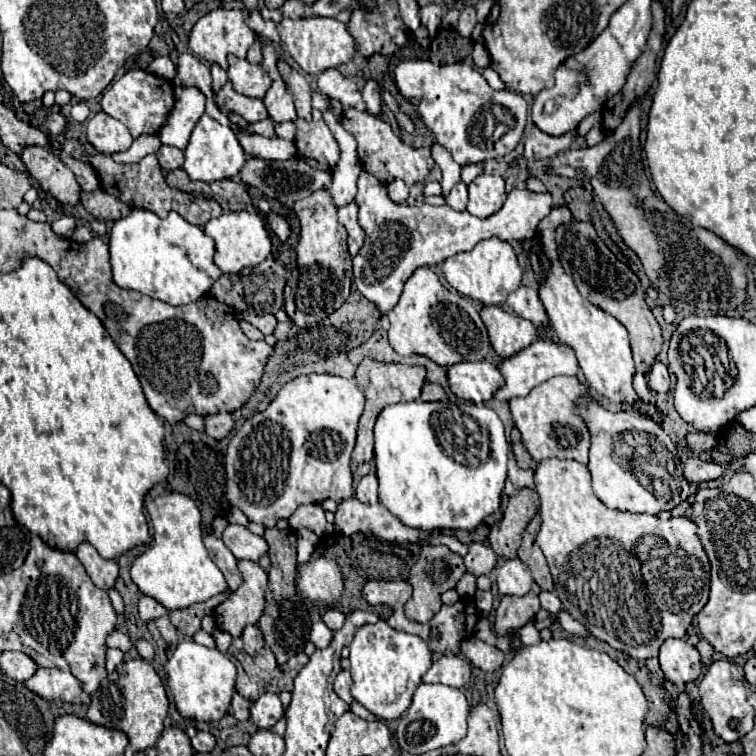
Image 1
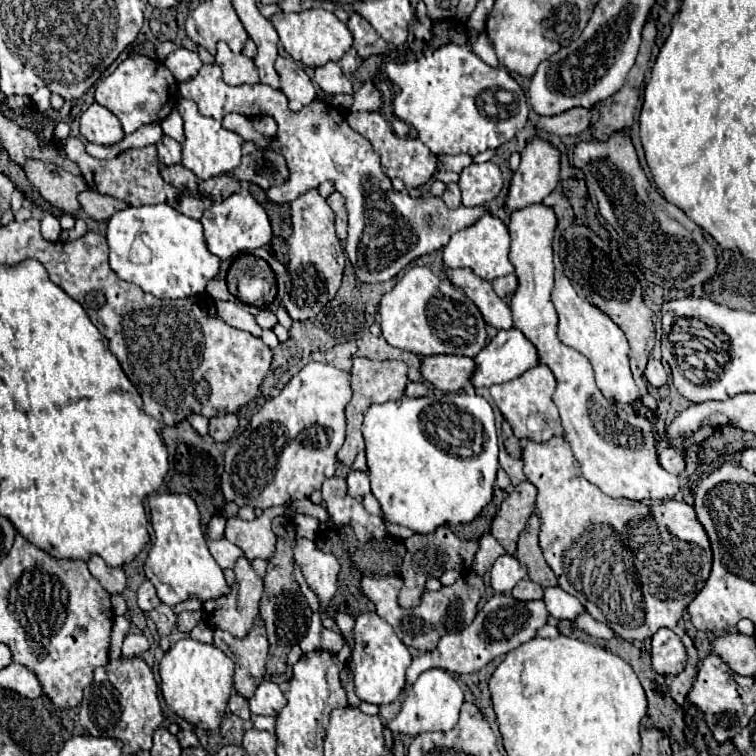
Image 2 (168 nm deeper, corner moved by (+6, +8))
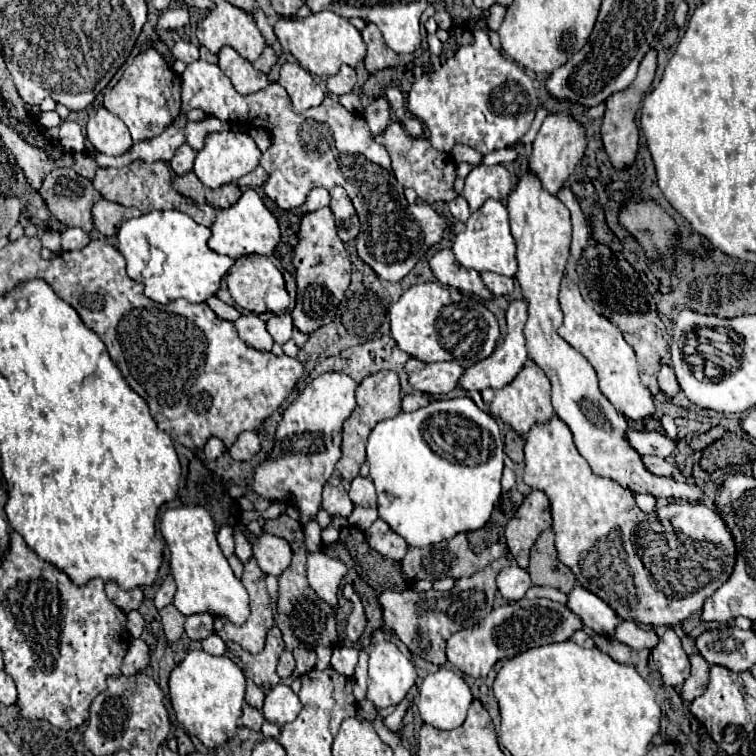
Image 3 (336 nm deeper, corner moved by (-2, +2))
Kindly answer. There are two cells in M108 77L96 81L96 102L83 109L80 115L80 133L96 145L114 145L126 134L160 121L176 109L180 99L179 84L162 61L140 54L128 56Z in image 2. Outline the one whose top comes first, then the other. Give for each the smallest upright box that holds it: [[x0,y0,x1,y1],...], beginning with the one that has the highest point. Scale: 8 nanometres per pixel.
[[94,54,180,133],[80,103,126,145]]

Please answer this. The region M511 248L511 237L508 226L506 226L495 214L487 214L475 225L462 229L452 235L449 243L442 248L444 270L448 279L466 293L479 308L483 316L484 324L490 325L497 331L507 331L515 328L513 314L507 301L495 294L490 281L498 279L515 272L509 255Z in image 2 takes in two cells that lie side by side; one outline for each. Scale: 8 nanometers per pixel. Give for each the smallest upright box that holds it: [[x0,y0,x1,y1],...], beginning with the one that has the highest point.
[[442,214,515,281],[444,266,515,331]]

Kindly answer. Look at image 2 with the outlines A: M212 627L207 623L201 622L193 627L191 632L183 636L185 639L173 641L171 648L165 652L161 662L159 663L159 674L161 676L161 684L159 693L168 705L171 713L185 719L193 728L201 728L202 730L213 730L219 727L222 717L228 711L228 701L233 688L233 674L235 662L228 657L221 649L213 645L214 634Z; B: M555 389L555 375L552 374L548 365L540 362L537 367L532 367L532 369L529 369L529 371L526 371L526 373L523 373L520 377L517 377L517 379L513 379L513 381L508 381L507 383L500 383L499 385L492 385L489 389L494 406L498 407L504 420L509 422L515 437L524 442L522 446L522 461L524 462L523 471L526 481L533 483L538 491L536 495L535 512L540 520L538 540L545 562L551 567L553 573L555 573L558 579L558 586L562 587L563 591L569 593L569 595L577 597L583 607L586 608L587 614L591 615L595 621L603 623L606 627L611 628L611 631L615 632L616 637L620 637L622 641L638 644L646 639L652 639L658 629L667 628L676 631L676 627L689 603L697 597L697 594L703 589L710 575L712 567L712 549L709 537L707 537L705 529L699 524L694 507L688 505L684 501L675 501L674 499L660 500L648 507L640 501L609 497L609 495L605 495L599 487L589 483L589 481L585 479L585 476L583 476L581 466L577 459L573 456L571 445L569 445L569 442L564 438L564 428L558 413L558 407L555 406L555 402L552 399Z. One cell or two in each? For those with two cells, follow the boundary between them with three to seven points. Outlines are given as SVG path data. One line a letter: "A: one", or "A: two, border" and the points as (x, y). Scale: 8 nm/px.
A: two, border (186, 634), (194, 640), (212, 644)
B: two, border (563, 437), (553, 436), (545, 442), (536, 442), (530, 439), (523, 441)

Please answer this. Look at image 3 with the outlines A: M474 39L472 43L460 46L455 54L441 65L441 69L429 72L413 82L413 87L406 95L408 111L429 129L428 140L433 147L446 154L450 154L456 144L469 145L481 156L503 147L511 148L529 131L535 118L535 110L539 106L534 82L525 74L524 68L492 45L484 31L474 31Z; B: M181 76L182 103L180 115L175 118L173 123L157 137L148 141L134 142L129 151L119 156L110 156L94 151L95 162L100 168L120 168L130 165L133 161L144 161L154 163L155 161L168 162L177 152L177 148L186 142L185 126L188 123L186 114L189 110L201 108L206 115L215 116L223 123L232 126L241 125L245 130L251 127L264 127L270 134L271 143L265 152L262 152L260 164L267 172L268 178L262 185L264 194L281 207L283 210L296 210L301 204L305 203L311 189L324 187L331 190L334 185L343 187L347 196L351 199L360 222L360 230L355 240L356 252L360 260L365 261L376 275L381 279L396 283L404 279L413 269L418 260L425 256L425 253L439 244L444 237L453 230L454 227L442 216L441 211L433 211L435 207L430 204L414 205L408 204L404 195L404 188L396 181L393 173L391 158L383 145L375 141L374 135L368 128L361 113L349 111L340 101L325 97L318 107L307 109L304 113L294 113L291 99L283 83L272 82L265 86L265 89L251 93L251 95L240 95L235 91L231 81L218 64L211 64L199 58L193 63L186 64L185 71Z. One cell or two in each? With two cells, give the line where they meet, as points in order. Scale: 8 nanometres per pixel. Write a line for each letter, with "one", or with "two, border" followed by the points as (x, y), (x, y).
A: one
B: one

